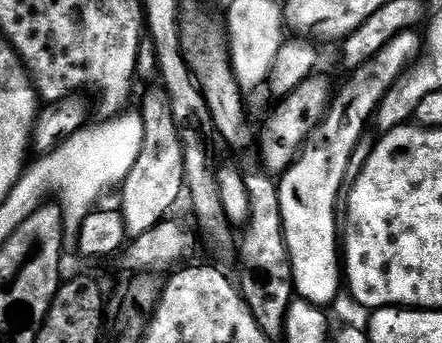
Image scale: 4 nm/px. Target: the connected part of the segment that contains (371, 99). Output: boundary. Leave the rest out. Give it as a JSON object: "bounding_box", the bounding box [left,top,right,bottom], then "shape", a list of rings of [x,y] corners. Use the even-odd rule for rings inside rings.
{"bounding_box":[277,32,423,308],"shape":[[[406,32],[392,38],[363,65],[356,67],[349,86],[336,91],[325,119],[310,132],[294,163],[280,175],[277,195],[293,273],[293,289],[300,301],[329,308],[343,290],[343,262],[339,257],[339,199],[346,185],[345,173],[356,146],[362,141],[365,121],[372,119],[377,105],[395,80],[418,57],[423,42],[416,33]],[[342,186],[342,190],[341,190]],[[337,197],[338,202],[337,202]]]}

